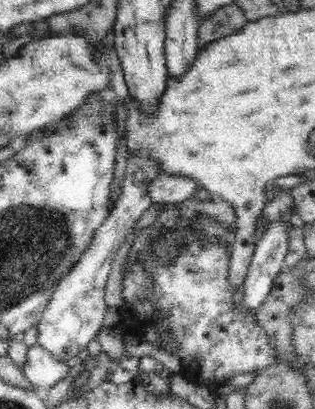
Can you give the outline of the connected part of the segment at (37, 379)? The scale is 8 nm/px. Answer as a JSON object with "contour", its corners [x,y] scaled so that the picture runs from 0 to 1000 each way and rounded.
{"contour":[[[121,839],[89,846],[70,910],[105,951],[165,951],[225,905],[206,880],[181,880]]]}

